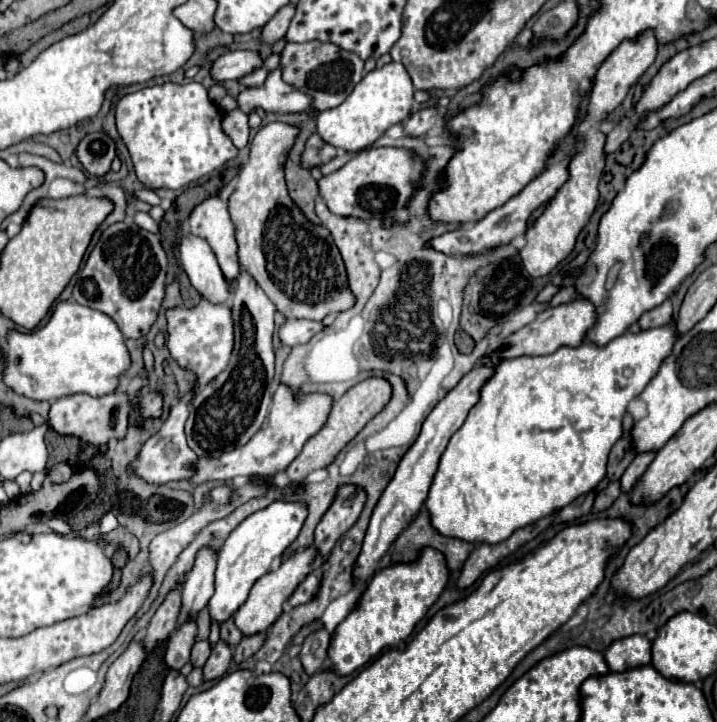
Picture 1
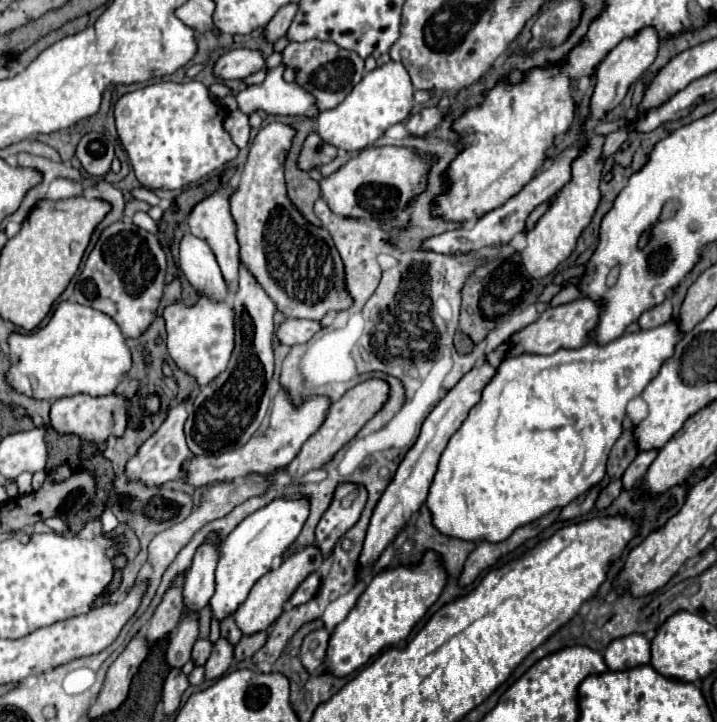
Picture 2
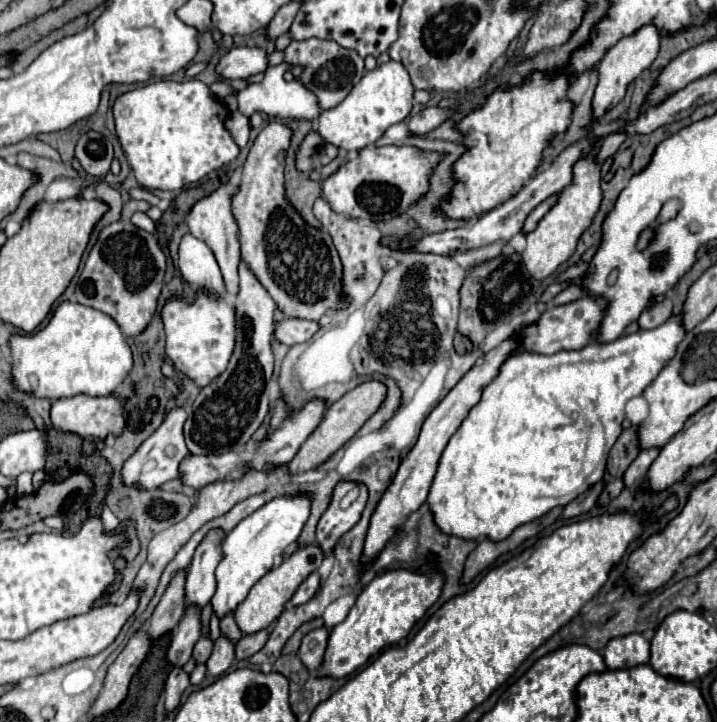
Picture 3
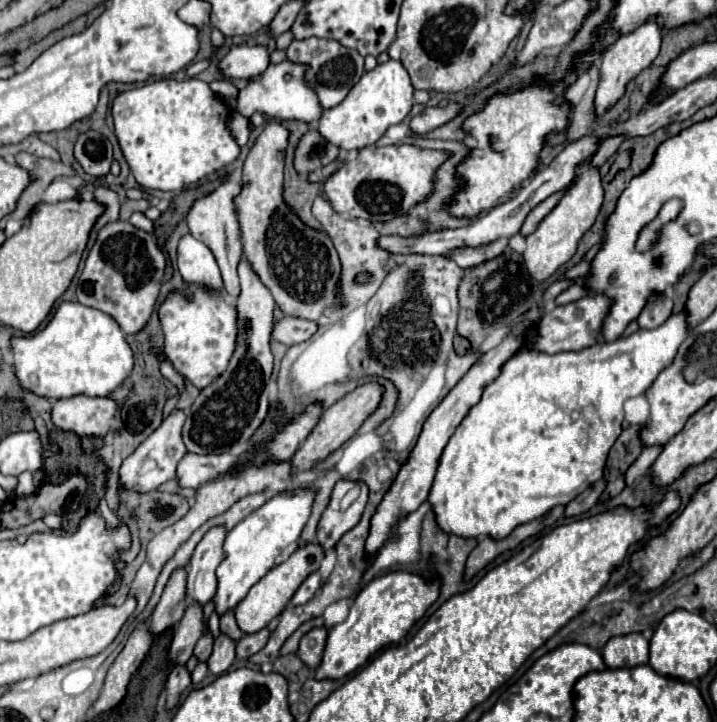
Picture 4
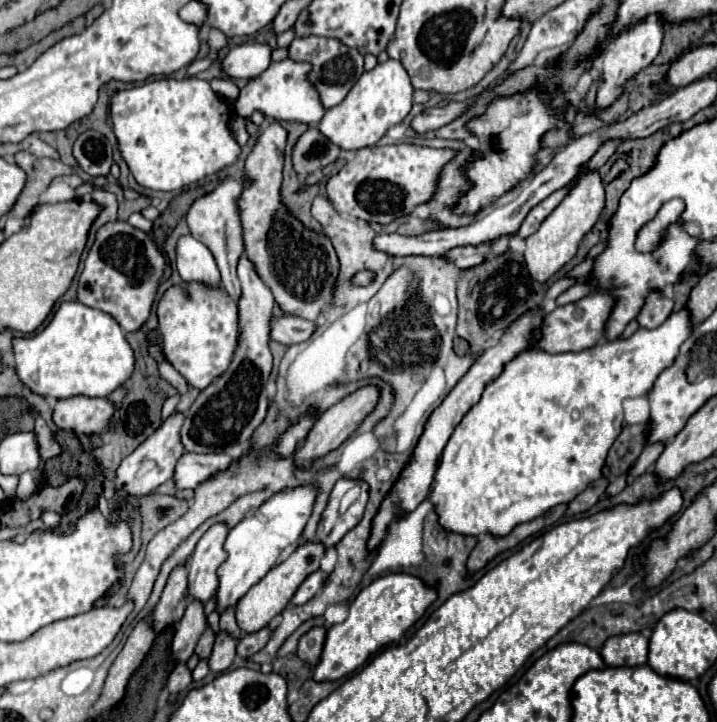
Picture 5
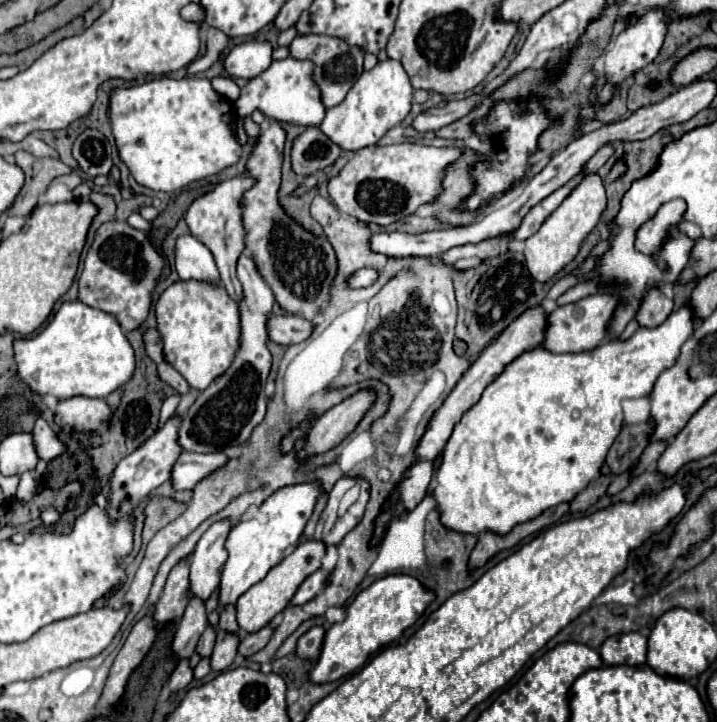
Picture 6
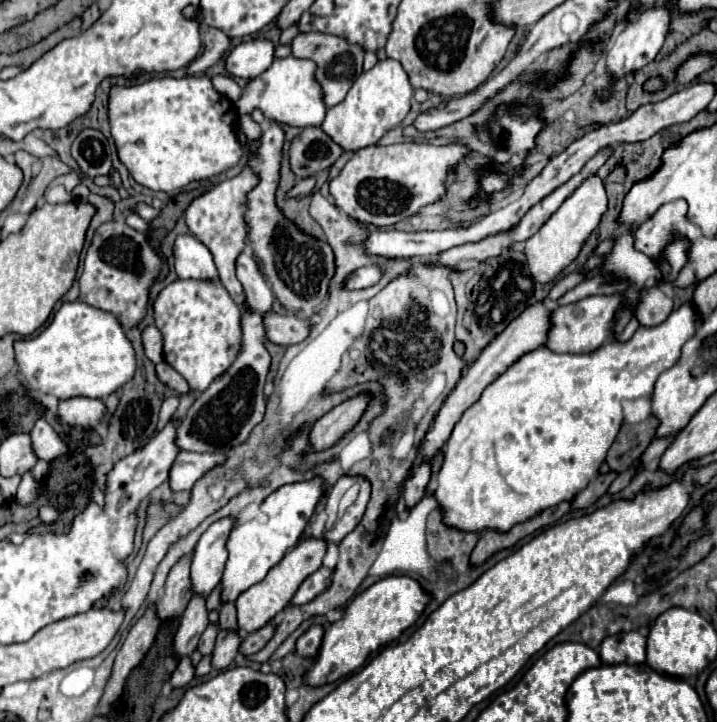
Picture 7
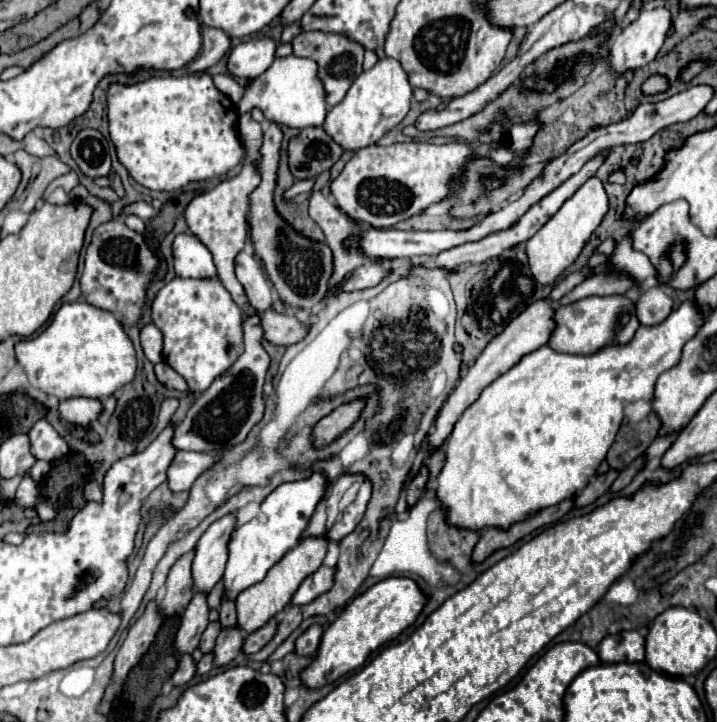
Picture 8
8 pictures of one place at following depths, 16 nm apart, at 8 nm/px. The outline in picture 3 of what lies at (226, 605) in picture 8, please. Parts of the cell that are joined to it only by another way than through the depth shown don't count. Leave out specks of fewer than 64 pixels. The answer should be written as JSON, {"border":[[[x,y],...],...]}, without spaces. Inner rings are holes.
{"border":[[[228,614],[226,618],[220,620],[220,632],[222,632],[222,636],[228,636],[228,640],[232,640],[234,644],[242,638],[242,632],[240,632],[240,628],[236,626],[232,614]]]}

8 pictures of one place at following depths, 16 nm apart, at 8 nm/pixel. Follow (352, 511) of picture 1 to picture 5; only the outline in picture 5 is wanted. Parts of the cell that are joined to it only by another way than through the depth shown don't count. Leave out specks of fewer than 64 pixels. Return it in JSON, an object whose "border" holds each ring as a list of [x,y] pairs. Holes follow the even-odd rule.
{"border":[[[338,480],[332,494],[330,494],[330,502],[324,510],[324,516],[320,520],[320,534],[318,534],[318,542],[328,550],[332,546],[336,546],[340,542],[340,538],[350,532],[362,518],[362,512],[364,512],[364,506],[368,502],[368,484],[360,482],[362,486],[362,492],[360,492],[360,498],[346,510],[346,512],[340,512],[338,510],[338,504],[340,504],[340,498],[356,484],[356,480]]]}

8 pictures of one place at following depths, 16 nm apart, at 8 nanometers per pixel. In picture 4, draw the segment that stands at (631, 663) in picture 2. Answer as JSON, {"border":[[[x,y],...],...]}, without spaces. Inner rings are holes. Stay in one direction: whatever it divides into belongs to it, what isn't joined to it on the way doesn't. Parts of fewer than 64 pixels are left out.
{"border":[[[626,634],[610,638],[602,652],[602,658],[608,668],[634,668],[646,664],[648,656],[650,644],[642,634]]]}

